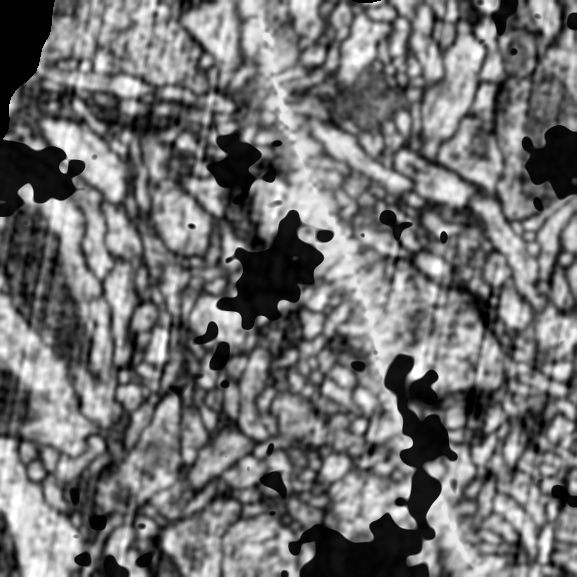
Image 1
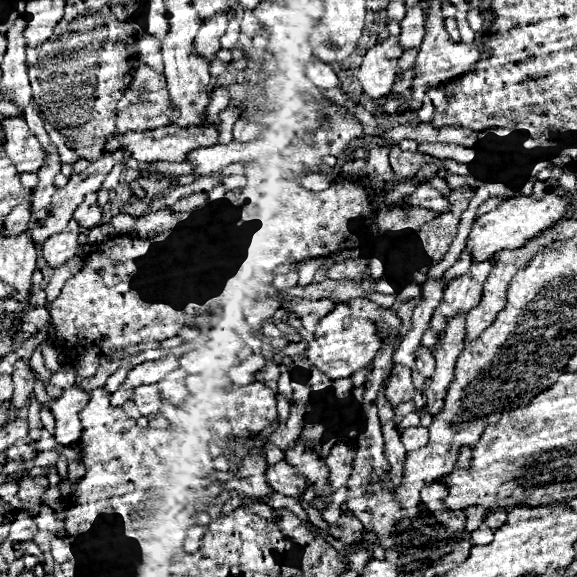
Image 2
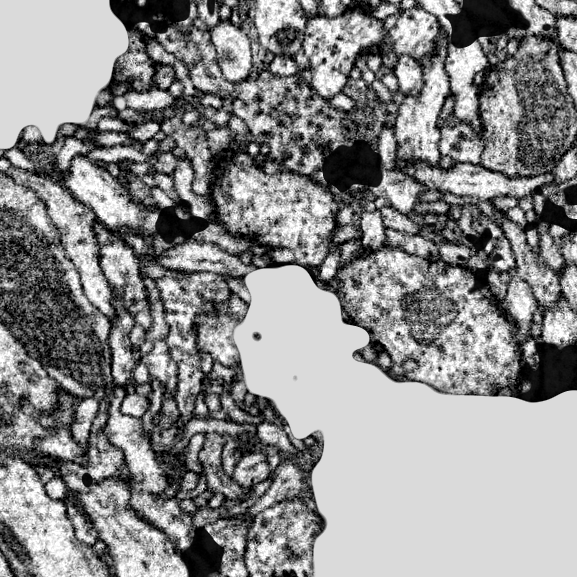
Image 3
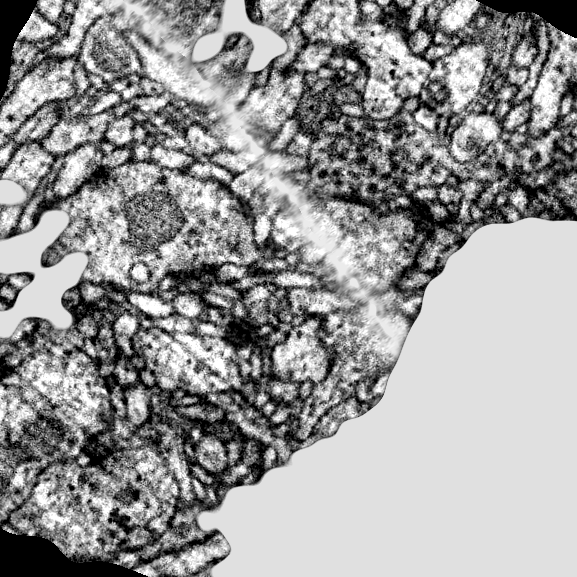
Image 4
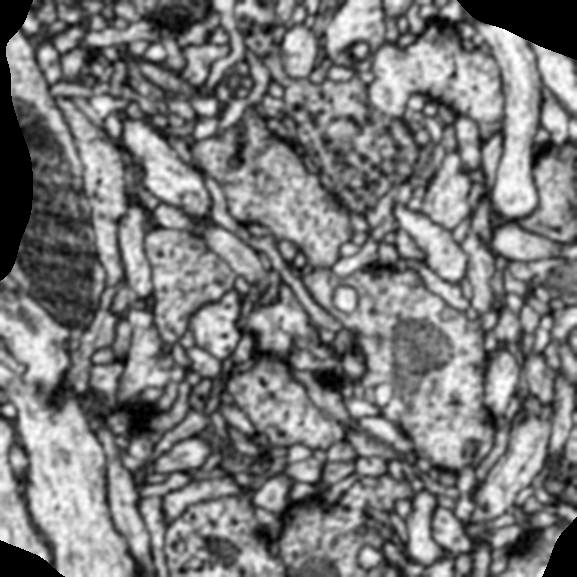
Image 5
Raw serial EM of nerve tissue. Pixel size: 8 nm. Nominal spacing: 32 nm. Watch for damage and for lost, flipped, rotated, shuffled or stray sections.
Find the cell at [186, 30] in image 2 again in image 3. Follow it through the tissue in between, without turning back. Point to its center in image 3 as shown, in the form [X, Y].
[416, 131]

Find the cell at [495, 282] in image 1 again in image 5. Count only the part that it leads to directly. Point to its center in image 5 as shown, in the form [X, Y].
[509, 330]

